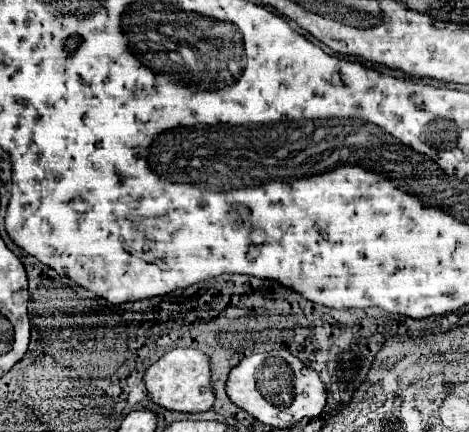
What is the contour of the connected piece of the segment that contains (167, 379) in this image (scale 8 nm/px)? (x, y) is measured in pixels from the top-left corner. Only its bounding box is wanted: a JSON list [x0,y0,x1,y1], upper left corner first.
[144,348,214,414]

